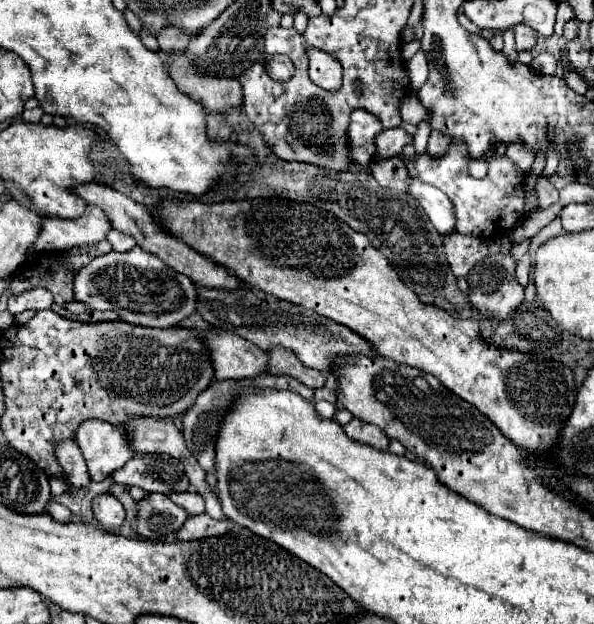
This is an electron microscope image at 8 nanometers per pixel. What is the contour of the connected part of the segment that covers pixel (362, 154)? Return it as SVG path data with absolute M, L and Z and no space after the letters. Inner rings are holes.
M355 109L349 119L349 153L353 153L353 161L361 165L369 165L375 155L375 135L381 131L381 123L375 115L365 109Z

